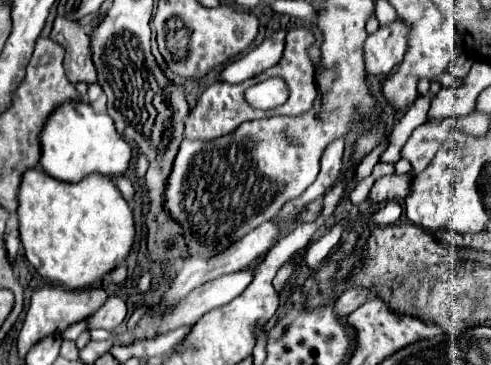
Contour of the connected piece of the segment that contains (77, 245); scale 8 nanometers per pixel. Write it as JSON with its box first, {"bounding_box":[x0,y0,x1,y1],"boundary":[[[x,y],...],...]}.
{"bounding_box":[18,168,134,288],"boundary":[[[30,168],[24,172],[18,188],[18,236],[24,248],[26,260],[36,268],[36,272],[52,282],[60,282],[66,288],[88,288],[98,282],[106,272],[118,266],[130,252],[134,242],[134,220],[128,202],[122,198],[118,188],[108,176],[88,174],[82,182],[60,182],[42,172],[40,168]]]}

